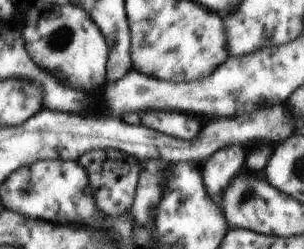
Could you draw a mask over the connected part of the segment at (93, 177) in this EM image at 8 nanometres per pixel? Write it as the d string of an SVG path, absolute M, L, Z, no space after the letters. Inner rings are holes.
M112 149L94 150L82 155L77 162L86 170L90 178L90 187L94 193L92 197L96 201L100 215L118 217L130 209L138 187L138 175L140 175L140 166L135 157Z

